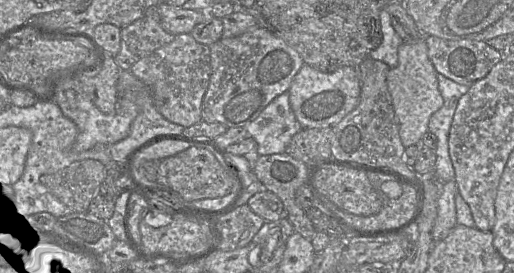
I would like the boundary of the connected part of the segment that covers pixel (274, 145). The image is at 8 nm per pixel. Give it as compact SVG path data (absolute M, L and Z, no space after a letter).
M286 91L274 98L261 113L244 127L257 143L261 155L283 153L292 137L302 129Z

